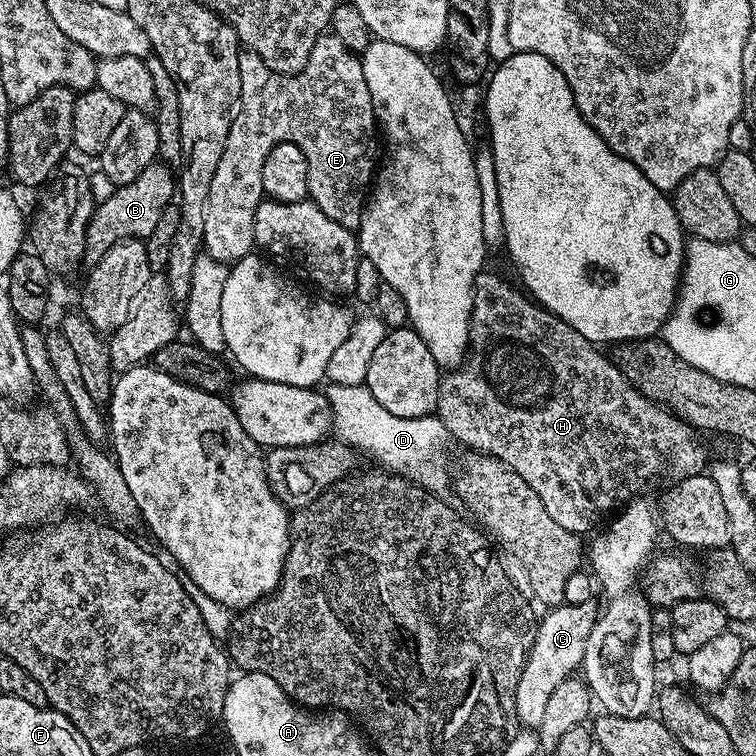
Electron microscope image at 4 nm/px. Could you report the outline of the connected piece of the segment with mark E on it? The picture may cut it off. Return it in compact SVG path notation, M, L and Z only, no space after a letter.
M333 34L320 36L307 66L291 76L271 72L252 52L241 51L240 107L232 118L230 134L222 150L222 162L218 162L218 170L214 170L214 182L210 182L210 198L206 206L203 251L213 260L228 266L249 255L253 249L256 207L262 199L262 166L266 162L266 154L270 154L270 150L274 150L274 146L282 142L294 142L302 150L302 154L306 155L307 186L312 202L339 225L353 230L359 227L378 164L378 121L360 61L361 59Z

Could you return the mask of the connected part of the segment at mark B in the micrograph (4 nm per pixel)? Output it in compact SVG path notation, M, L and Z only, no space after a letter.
M157 163L155 167L142 170L138 178L129 184L121 184L110 198L95 205L92 221L88 224L88 251L87 255L93 261L102 258L110 246L116 241L125 238L147 238L158 225L163 211L173 203L178 192L178 176L166 165Z

